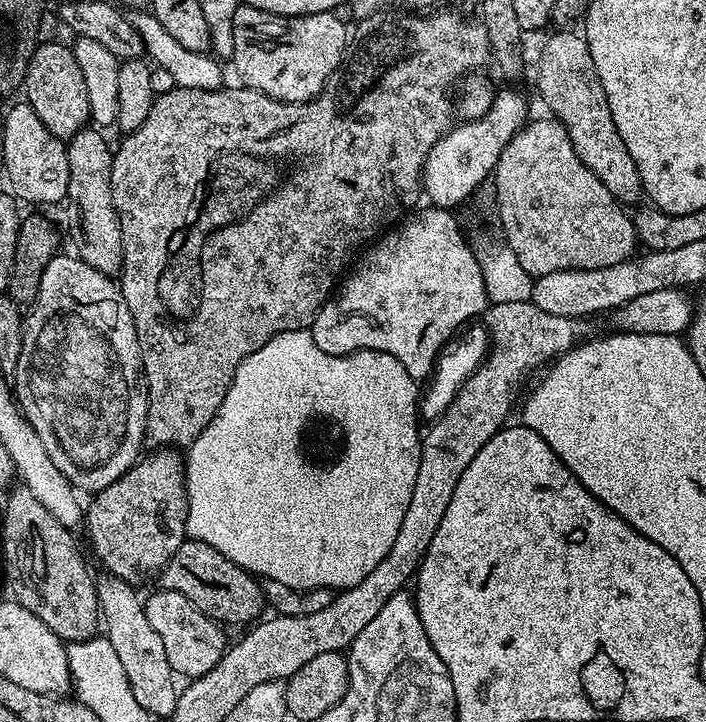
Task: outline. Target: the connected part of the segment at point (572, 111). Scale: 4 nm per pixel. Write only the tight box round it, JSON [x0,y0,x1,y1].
[521,28,641,202]

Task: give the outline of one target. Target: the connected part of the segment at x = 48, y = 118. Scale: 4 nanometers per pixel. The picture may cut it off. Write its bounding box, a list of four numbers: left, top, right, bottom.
[22,42,92,142]

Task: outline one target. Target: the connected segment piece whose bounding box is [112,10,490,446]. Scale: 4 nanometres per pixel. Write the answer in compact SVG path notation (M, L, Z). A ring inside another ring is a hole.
M441 10L431 14L408 14L412 16L395 16L388 11L378 11L355 25L357 28L354 28L354 43L350 51L324 89L307 104L287 104L243 86L225 86L218 90L174 87L157 95L150 106L150 114L146 114L144 125L136 132L127 133L120 149L117 147L113 151L112 193L124 243L124 267L119 273L118 283L134 318L140 343L140 367L144 387L148 390L146 436L151 443L153 440L153 445L191 446L198 434L206 430L218 406L222 406L222 398L226 398L226 390L230 390L230 382L241 362L278 333L298 332L311 325L324 301L333 295L336 275L343 270L352 252L359 253L365 247L363 244L387 220L401 219L400 203L404 200L404 191L415 184L417 187L418 173L423 169L429 150L453 127L454 104L444 93L444 88L452 84L452 76L463 77L469 70L483 69L480 67L489 63L488 34L479 19L467 20L456 12Z

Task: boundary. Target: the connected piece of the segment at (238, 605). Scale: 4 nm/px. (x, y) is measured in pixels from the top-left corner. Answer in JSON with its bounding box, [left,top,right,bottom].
[167,539,266,626]

